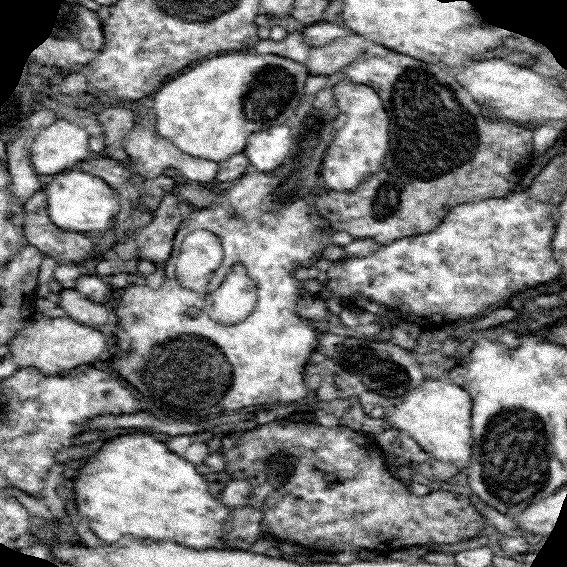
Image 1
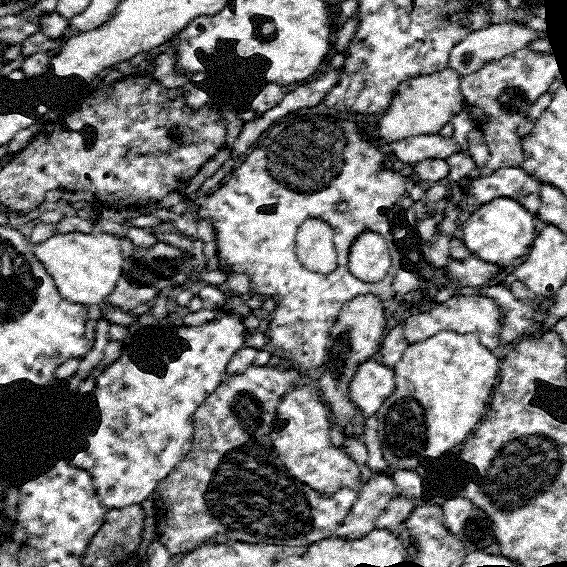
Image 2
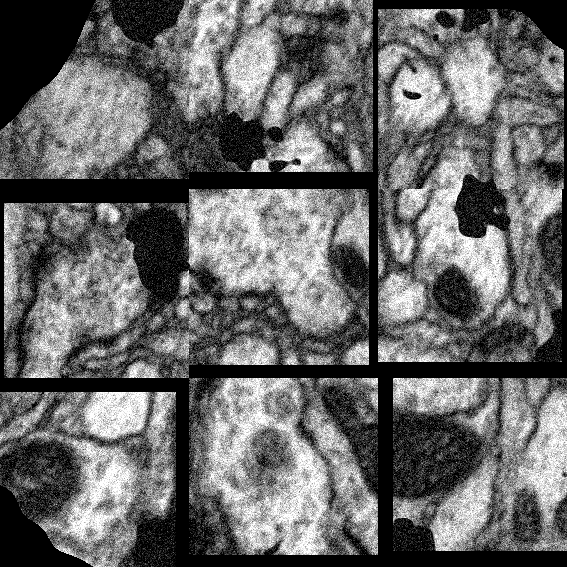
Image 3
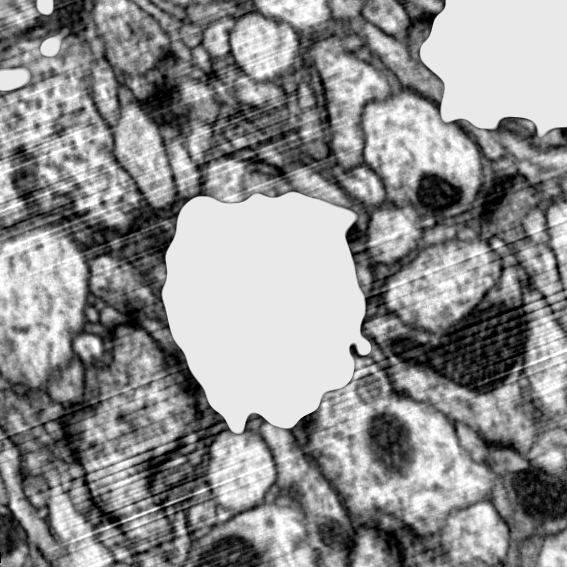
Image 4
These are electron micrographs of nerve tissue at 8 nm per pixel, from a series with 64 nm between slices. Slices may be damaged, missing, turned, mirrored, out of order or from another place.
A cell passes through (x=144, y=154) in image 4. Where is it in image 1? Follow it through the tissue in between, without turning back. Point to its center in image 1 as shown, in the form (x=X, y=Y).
(x=55, y=346)

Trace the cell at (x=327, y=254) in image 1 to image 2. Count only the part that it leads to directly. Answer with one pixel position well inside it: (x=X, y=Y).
(x=254, y=339)

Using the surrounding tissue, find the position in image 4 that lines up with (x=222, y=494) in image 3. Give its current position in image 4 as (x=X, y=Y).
(x=376, y=498)

